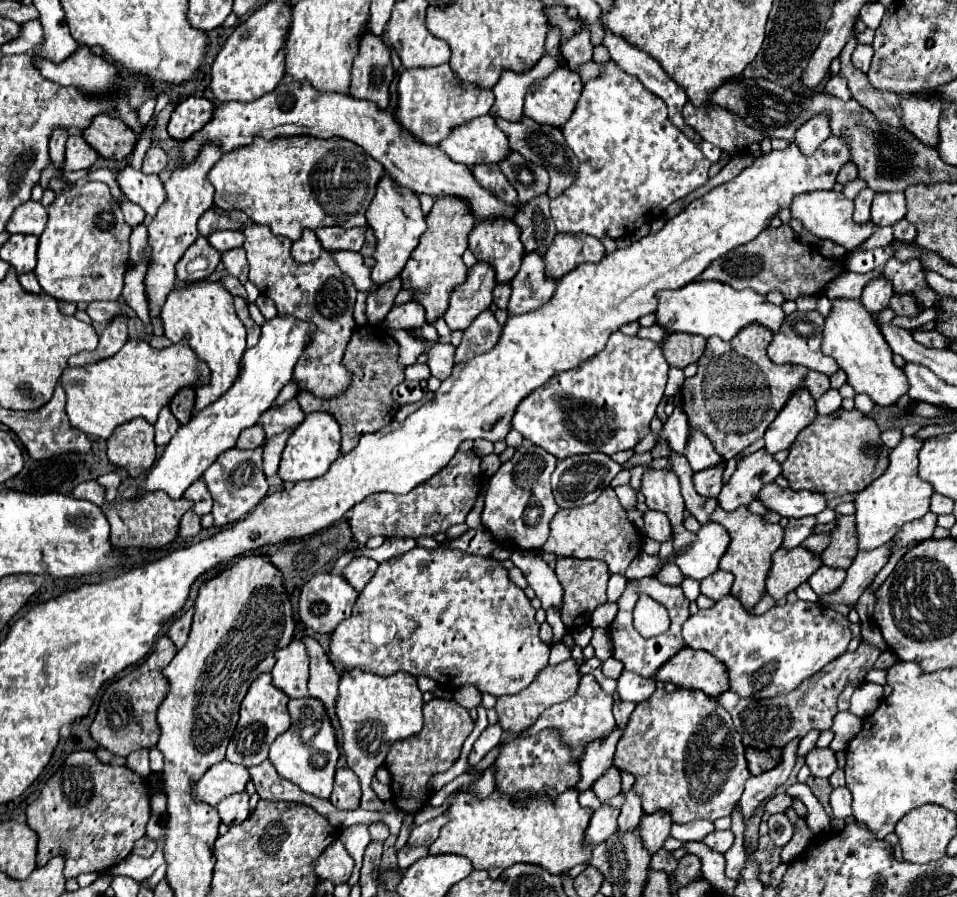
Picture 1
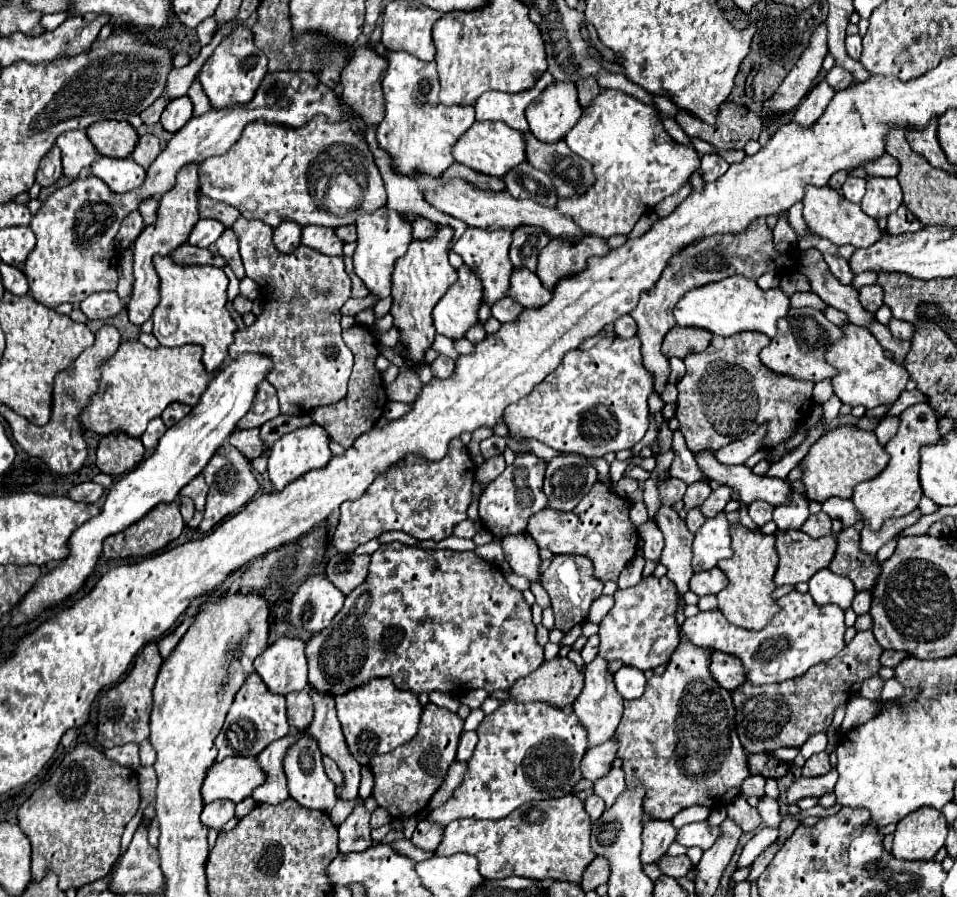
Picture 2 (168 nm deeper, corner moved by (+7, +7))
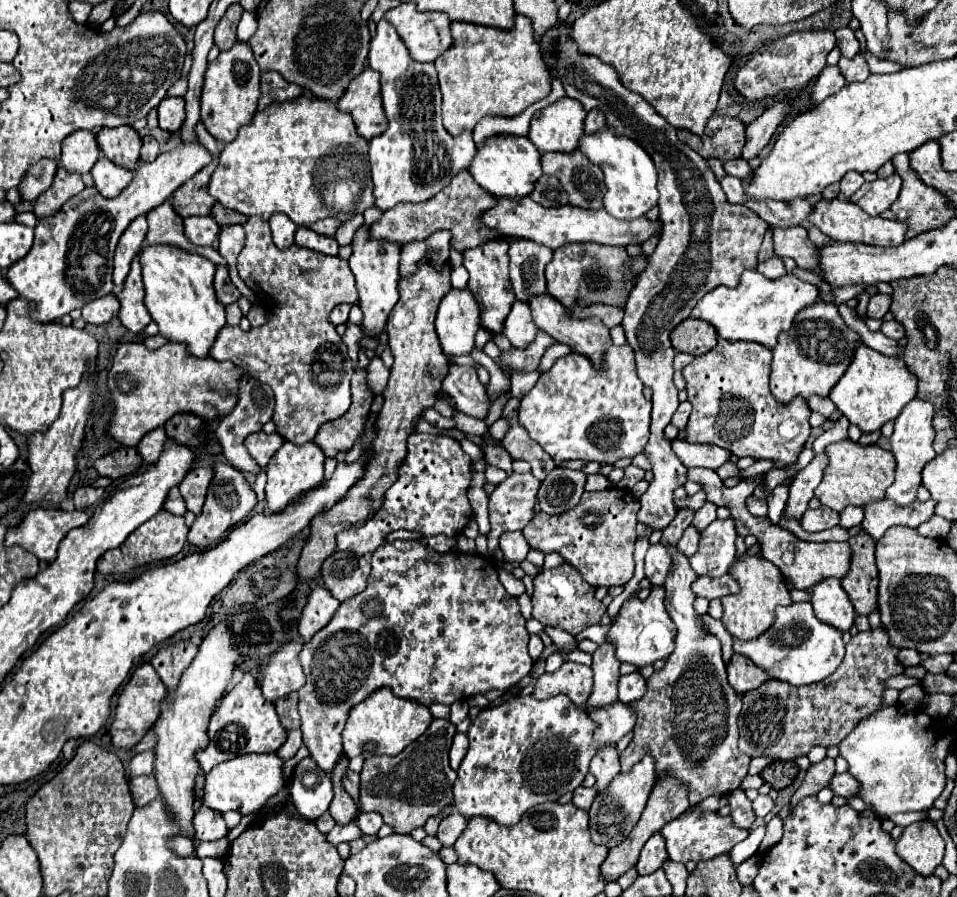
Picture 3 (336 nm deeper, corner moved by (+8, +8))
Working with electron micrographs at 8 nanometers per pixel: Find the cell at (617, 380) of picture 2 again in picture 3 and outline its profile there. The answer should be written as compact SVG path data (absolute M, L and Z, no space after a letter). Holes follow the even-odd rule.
M628 345L608 349L608 367L596 371L584 355L570 353L560 357L550 371L542 373L538 383L530 393L520 399L518 423L528 431L528 435L554 459L556 465L564 461L596 461L596 463L616 463L622 457L636 457L644 451L650 437L650 409L642 395L642 381L636 375L634 353Z

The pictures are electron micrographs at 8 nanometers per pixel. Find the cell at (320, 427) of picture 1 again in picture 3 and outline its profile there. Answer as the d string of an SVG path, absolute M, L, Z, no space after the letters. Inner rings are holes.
M286 441L280 451L276 451L276 455L270 459L268 467L266 467L266 505L272 513L280 513L284 511L288 505L296 503L306 491L316 489L322 479L324 479L324 453L314 445L314 443L306 443L302 447L292 445L290 441Z

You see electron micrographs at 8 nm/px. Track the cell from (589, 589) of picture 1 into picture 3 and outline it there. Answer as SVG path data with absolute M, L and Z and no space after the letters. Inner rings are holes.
M568 563L556 569L544 569L534 577L534 595L532 595L532 617L544 625L562 627L570 635L578 635L590 625L598 625L604 617L606 607L594 597L594 587L588 585L582 575Z

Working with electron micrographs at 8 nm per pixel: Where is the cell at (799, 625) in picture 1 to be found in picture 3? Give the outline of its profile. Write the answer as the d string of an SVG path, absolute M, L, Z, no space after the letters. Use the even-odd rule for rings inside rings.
M792 603L788 607L778 607L776 623L754 641L736 641L734 653L744 653L758 667L766 669L774 679L786 681L790 685L802 687L824 681L832 675L844 659L842 633L816 619L810 603Z

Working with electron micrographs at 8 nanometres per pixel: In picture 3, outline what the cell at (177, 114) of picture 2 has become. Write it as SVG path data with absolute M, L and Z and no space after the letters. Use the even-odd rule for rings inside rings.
M166 97L158 107L158 121L160 129L164 131L178 131L184 123L184 99L182 97Z

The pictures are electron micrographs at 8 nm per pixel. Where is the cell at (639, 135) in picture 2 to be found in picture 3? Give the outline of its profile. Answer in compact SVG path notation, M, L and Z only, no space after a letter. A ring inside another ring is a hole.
M610 127L600 129L594 135L584 135L580 141L580 151L604 171L608 193L604 195L604 209L616 219L636 219L648 213L658 203L656 189L656 167L650 155L632 139L616 137Z

